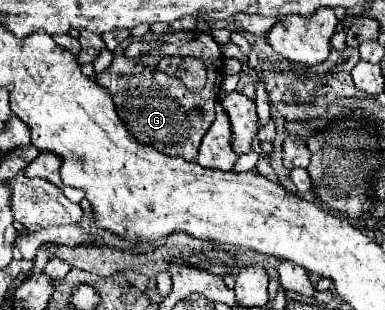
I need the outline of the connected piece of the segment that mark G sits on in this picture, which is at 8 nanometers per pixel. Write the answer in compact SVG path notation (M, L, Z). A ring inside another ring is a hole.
M189 30L189 32L167 32L167 34L147 34L145 40L161 40L167 42L165 48L159 50L159 56L167 54L177 54L177 56L197 56L199 60L205 62L207 66L207 84L205 90L199 94L193 94L187 90L187 86L169 74L161 74L155 68L155 62L145 64L143 58L139 60L127 60L123 56L123 50L131 40L121 42L115 52L113 52L113 62L109 64L107 70L101 74L95 74L95 82L101 86L107 86L109 94L113 96L113 102L117 106L117 112L121 120L125 122L127 130L143 144L155 146L155 150L171 154L171 156L181 156L185 160L195 160L197 150L201 144L201 138L209 130L209 126L215 122L215 102L217 102L217 92L223 82L223 54L219 50L219 44L213 42L213 38L205 32L199 30ZM195 106L199 106L205 114L197 116L191 112Z

